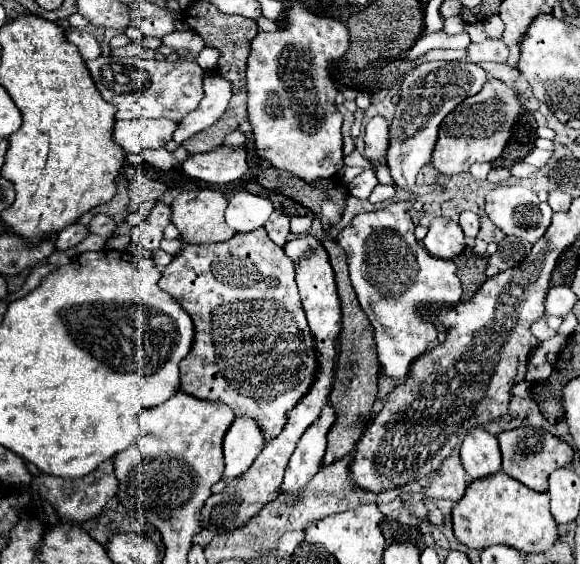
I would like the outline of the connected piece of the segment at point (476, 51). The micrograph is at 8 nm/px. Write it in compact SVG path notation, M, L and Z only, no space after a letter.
M485 39L481 43L471 43L467 55L471 63L481 63L481 61L505 63L507 57L509 57L509 49L501 39Z

